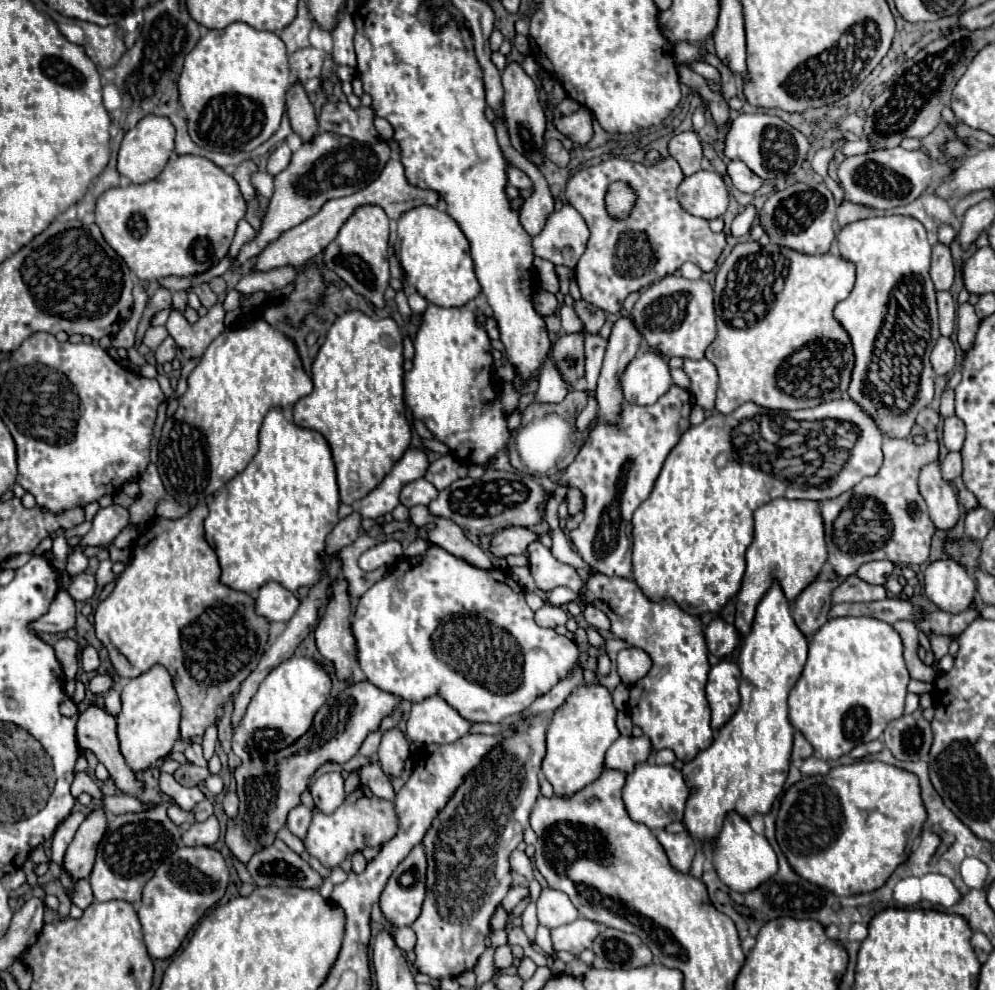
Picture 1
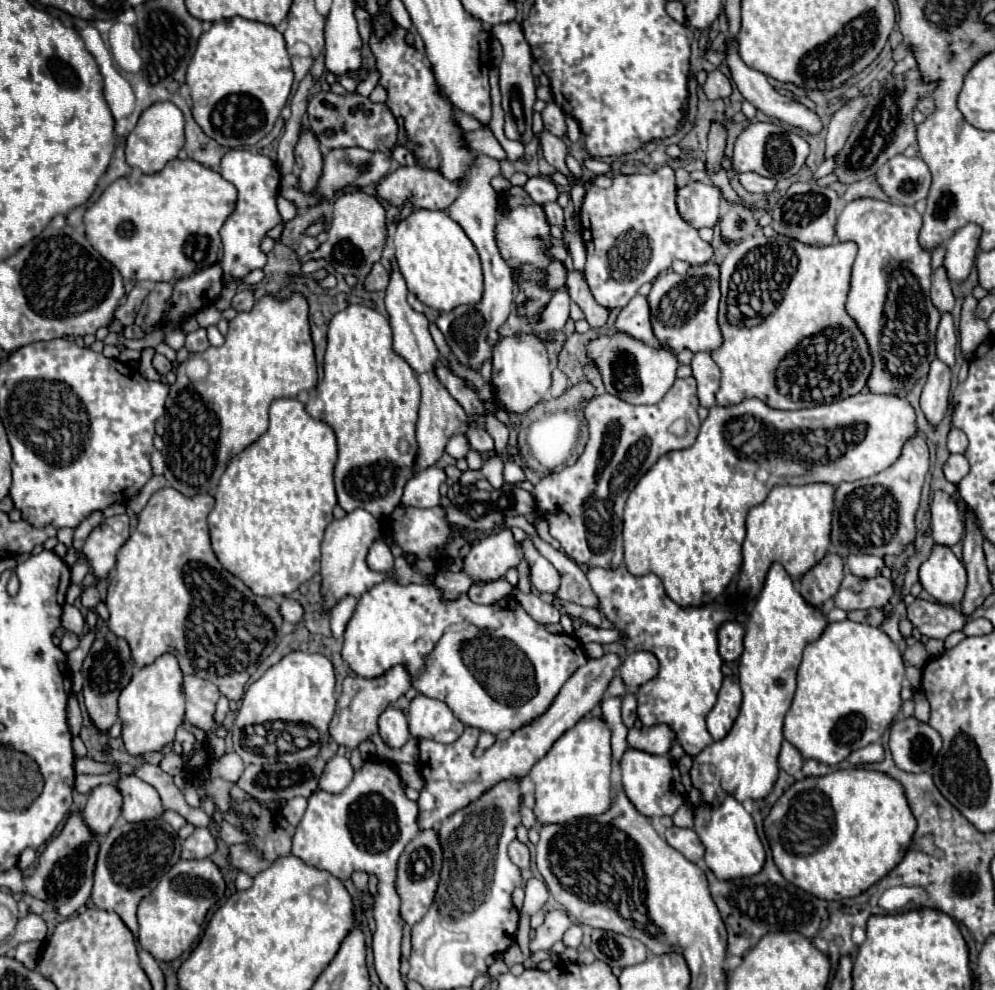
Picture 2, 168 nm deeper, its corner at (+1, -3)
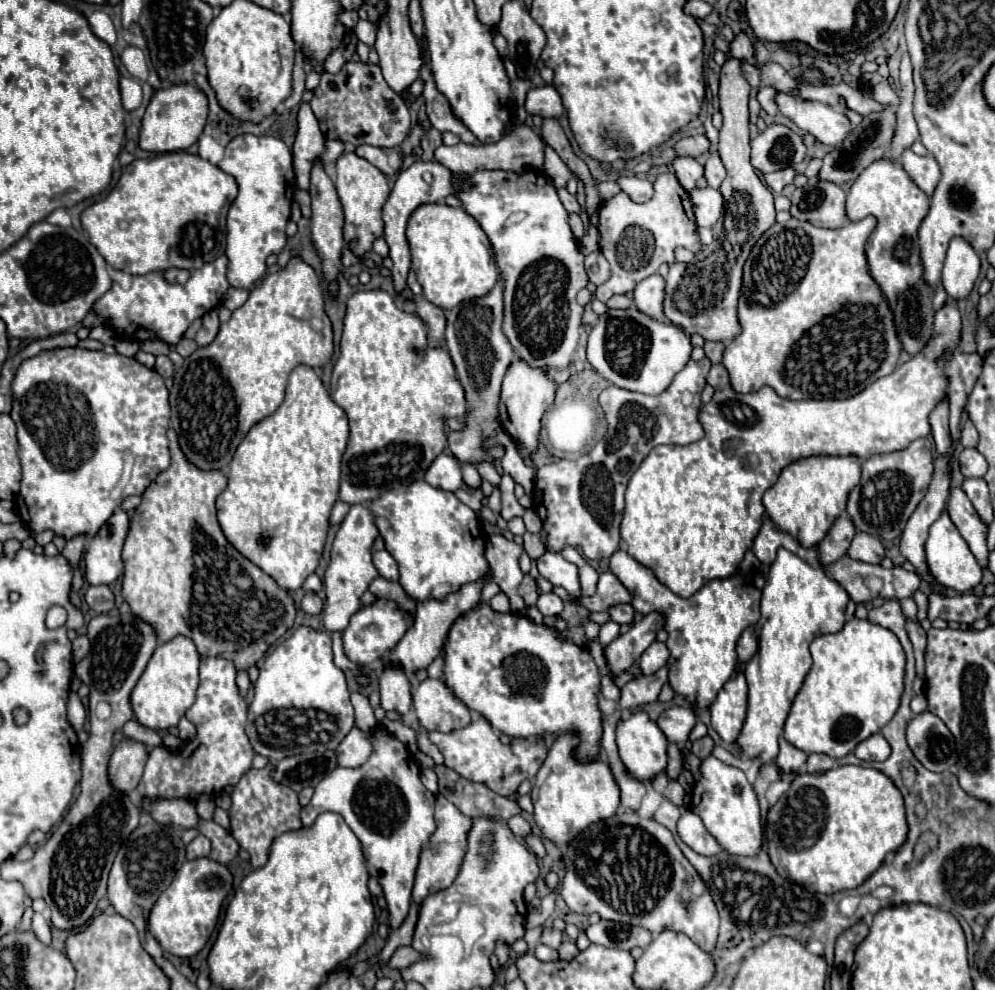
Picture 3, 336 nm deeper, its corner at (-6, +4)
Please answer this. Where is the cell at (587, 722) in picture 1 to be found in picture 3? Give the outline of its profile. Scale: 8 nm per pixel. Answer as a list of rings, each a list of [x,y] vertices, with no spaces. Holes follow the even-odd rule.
[[[560,733],[552,743],[540,771],[536,773],[532,785],[532,805],[534,821],[540,827],[542,835],[552,841],[560,851],[568,849],[568,843],[574,843],[578,835],[588,831],[592,823],[610,819],[616,815],[620,805],[620,793],[614,783],[608,763],[596,761],[582,765],[572,757],[572,749],[578,745],[574,733]]]

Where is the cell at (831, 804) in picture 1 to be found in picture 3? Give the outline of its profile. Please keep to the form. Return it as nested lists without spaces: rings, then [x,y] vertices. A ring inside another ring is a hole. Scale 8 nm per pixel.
[[[844,765],[826,773],[796,775],[790,789],[770,807],[766,815],[766,839],[768,857],[778,875],[792,879],[800,887],[812,893],[838,893],[856,889],[862,885],[884,861],[884,857],[896,851],[908,833],[904,799],[892,779],[870,767]]]

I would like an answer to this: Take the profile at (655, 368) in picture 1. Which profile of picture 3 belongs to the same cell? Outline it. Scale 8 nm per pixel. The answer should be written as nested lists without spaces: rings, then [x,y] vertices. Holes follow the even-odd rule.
[[[636,307],[630,309],[608,309],[604,315],[600,315],[598,323],[594,325],[594,329],[590,331],[588,337],[588,361],[592,363],[592,367],[604,377],[608,379],[612,385],[628,389],[628,391],[638,391],[638,393],[646,393],[646,395],[660,395],[662,391],[668,389],[668,385],[672,383],[674,375],[684,369],[684,365],[690,359],[690,335],[686,335],[680,327],[672,325],[672,323],[662,323],[656,319],[648,319],[648,315],[644,315],[642,311],[636,311]]]

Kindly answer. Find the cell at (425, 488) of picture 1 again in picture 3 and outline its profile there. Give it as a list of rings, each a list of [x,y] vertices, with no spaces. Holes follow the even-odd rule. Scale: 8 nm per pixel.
[[[438,455],[436,461],[430,465],[430,469],[426,471],[426,481],[432,487],[444,489],[444,491],[458,491],[462,489],[464,481],[462,481],[462,471],[460,471],[460,463],[456,463],[456,459],[452,459],[452,455]]]

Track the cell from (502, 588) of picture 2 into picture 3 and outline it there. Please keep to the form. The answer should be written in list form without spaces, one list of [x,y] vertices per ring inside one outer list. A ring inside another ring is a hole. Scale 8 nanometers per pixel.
[[[498,593],[496,597],[492,597],[492,601],[490,601],[490,609],[496,611],[496,613],[504,613],[504,615],[512,613],[512,611],[510,611],[510,603],[508,603],[508,597],[506,597],[504,593]]]

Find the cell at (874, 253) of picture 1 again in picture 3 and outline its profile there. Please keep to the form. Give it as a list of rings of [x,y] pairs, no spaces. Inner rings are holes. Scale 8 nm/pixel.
[[[886,155],[876,159],[858,175],[848,191],[846,201],[846,213],[850,221],[858,221],[866,215],[874,215],[878,219],[878,225],[866,243],[866,257],[872,277],[880,285],[894,311],[902,347],[910,355],[922,351],[934,331],[932,289],[922,279],[922,259],[918,247],[918,227],[928,213],[928,205],[928,195],[910,179],[900,159],[890,159]]]

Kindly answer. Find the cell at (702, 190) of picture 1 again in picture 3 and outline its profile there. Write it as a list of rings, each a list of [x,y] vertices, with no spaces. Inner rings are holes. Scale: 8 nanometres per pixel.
[[[712,187],[704,189],[692,189],[690,201],[694,207],[694,217],[698,227],[712,227],[724,213],[724,201],[720,191]]]

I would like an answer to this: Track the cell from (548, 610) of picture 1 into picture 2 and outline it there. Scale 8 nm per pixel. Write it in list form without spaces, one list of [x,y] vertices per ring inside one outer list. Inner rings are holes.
[[[513,590],[513,598],[525,608],[525,612],[529,612],[529,616],[535,622],[557,624],[561,618],[561,612],[551,602],[545,602],[543,598],[539,598],[535,594],[523,594],[519,590]]]

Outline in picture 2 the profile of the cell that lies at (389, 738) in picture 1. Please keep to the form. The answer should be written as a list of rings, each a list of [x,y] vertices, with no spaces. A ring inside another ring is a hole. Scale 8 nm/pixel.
[[[389,706],[379,716],[379,734],[389,748],[403,748],[405,742],[409,740],[409,728],[407,728],[405,714],[401,710]]]

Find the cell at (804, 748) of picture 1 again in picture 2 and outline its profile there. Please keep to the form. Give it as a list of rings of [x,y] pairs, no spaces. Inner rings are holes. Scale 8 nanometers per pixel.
[[[783,742],[781,746],[781,754],[779,754],[779,766],[787,772],[787,774],[797,774],[803,766],[803,756],[801,752],[791,744],[791,742]]]

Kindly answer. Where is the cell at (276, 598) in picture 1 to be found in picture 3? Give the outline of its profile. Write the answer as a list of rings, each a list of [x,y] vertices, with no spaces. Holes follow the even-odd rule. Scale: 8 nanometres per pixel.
[[[306,593],[302,599],[302,611],[308,615],[318,615],[322,611],[324,601],[316,593]]]

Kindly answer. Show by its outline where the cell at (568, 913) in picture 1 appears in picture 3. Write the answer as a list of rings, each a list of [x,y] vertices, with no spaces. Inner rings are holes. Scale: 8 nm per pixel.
[[[548,927],[548,929],[544,929],[540,941],[542,941],[544,945],[552,947],[552,949],[558,949],[558,947],[562,945],[562,931],[558,931],[558,929],[554,929],[554,927]]]

